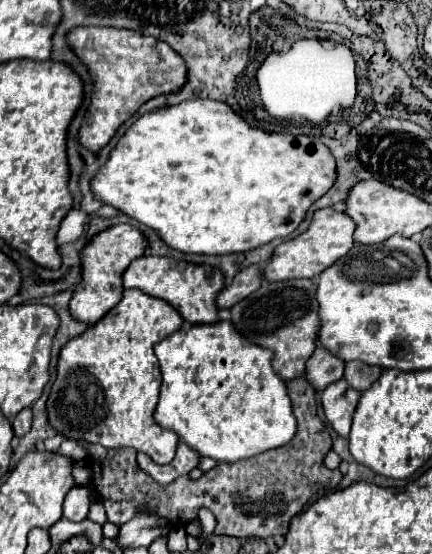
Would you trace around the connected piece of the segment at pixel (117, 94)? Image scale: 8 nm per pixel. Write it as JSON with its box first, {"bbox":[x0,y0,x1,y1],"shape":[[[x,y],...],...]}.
{"bbox":[69,28,187,152],"shape":[[[73,28],[69,34],[69,44],[77,56],[89,66],[95,78],[95,118],[93,124],[81,126],[81,146],[99,152],[109,144],[119,126],[127,122],[143,102],[159,96],[173,94],[187,82],[187,66],[179,52],[175,52],[167,42],[139,34],[139,30],[119,30],[119,28]]]}

